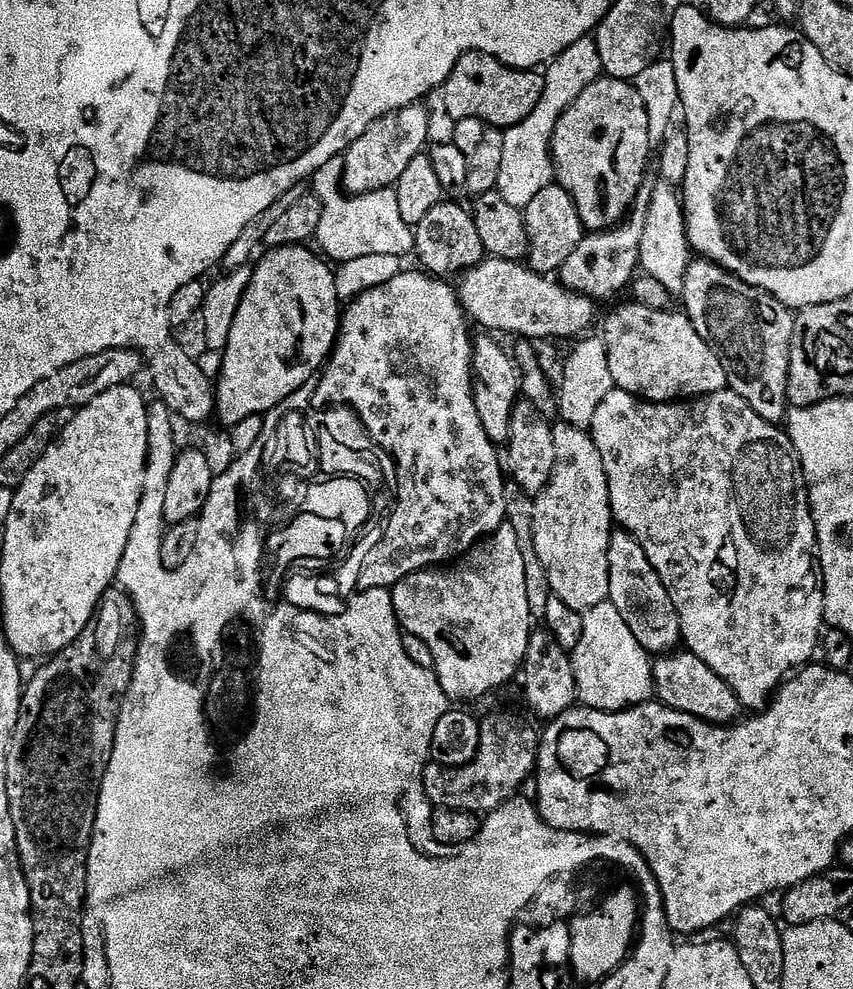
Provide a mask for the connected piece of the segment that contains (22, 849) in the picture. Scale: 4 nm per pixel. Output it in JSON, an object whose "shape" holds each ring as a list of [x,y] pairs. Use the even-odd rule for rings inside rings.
{"shape":[[[113,586],[104,593],[100,605],[92,615],[92,621],[82,630],[82,634],[70,646],[66,646],[55,656],[45,659],[44,664],[32,676],[32,681],[25,683],[20,698],[20,713],[12,741],[8,744],[6,758],[6,794],[10,802],[10,814],[16,831],[16,849],[20,855],[20,868],[30,890],[32,899],[32,921],[36,927],[36,941],[32,951],[32,960],[54,960],[54,964],[84,965],[84,939],[82,938],[82,918],[84,917],[84,900],[88,897],[86,874],[88,873],[88,847],[92,841],[92,831],[98,810],[100,783],[108,772],[110,754],[114,748],[116,737],[116,719],[120,713],[120,701],[132,682],[133,665],[136,663],[136,647],[140,642],[141,622],[133,606],[131,598],[119,587]]]}

